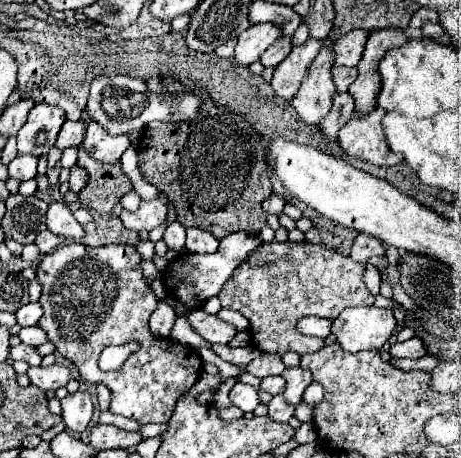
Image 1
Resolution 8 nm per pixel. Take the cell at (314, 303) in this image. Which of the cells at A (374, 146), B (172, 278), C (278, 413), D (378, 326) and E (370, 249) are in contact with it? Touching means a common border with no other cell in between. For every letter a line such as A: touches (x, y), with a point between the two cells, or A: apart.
A: apart
B: touches (237, 268)
C: apart
D: touches (352, 307)
E: touches (356, 260)

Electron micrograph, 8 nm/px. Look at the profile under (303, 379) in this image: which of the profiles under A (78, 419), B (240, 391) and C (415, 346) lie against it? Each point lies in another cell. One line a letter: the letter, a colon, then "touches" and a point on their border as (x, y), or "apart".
A: apart
B: apart
C: apart

